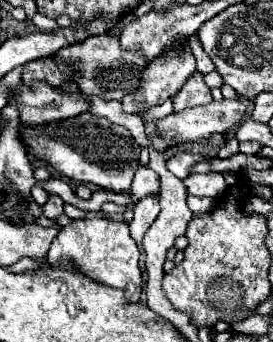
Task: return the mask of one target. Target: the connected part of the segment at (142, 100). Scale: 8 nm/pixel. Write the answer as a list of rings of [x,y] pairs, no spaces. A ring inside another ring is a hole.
[[[185,46],[181,50],[181,56],[177,52],[167,52],[163,58],[157,58],[147,64],[141,76],[141,84],[135,92],[121,98],[123,112],[125,114],[143,114],[149,108],[165,102],[167,98],[175,96],[179,88],[185,84],[185,80],[195,72],[195,58]]]

